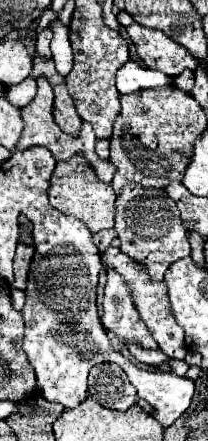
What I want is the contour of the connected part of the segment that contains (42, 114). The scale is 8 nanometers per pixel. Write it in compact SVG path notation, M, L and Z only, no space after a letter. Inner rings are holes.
M38 77L38 79L36 79L36 85L38 85L36 97L34 97L26 107L20 109L20 111L22 111L24 129L22 129L22 135L20 135L20 139L18 139L18 143L16 143L16 149L22 151L22 149L28 149L28 147L46 147L46 149L52 151L52 155L54 155L56 161L68 161L70 157L74 157L74 155L80 153L80 155L90 163L90 167L94 169L96 177L98 177L102 183L110 183L110 181L112 181L112 175L114 175L114 165L112 165L110 161L102 161L102 159L96 155L96 151L94 151L96 135L94 135L94 131L92 131L92 125L90 125L90 123L82 123L82 131L80 131L78 135L74 135L74 137L68 135L68 133L64 133L64 131L56 125L54 115L52 115L52 111L54 111L54 91L50 89L50 83L48 83L44 77Z

